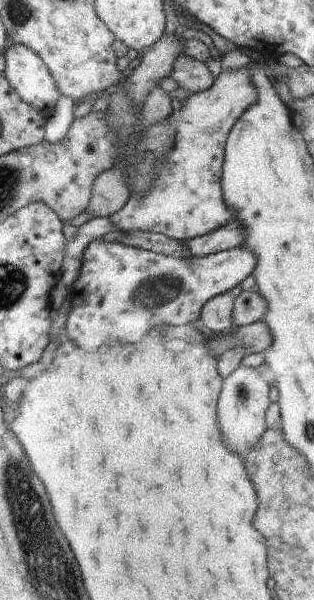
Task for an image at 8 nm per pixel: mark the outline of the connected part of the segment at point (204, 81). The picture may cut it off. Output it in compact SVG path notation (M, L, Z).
M183 54L174 60L168 77L172 78L179 88L193 93L206 91L213 84L213 77L207 66Z

